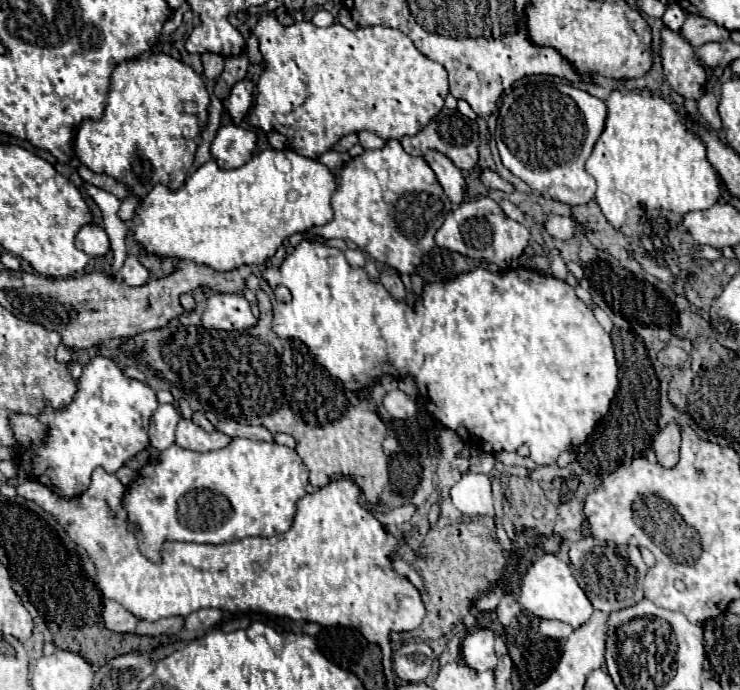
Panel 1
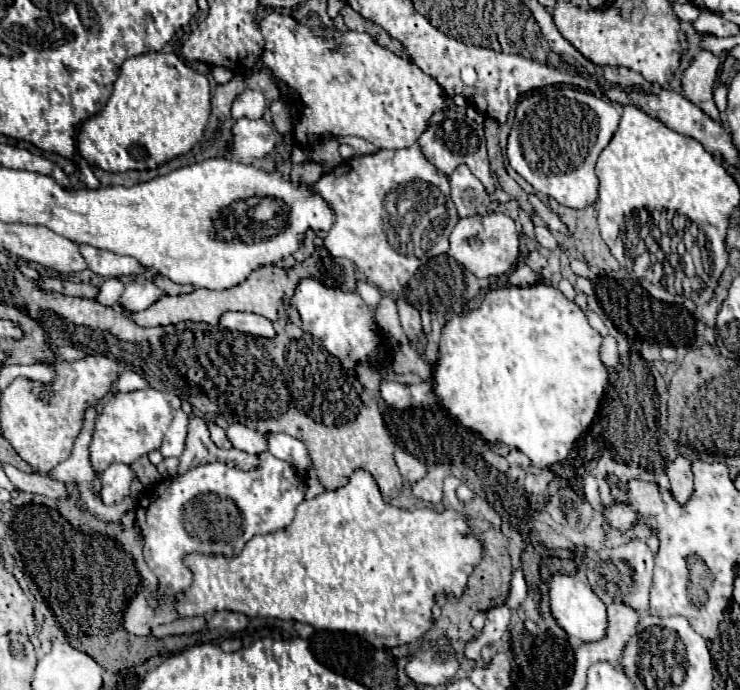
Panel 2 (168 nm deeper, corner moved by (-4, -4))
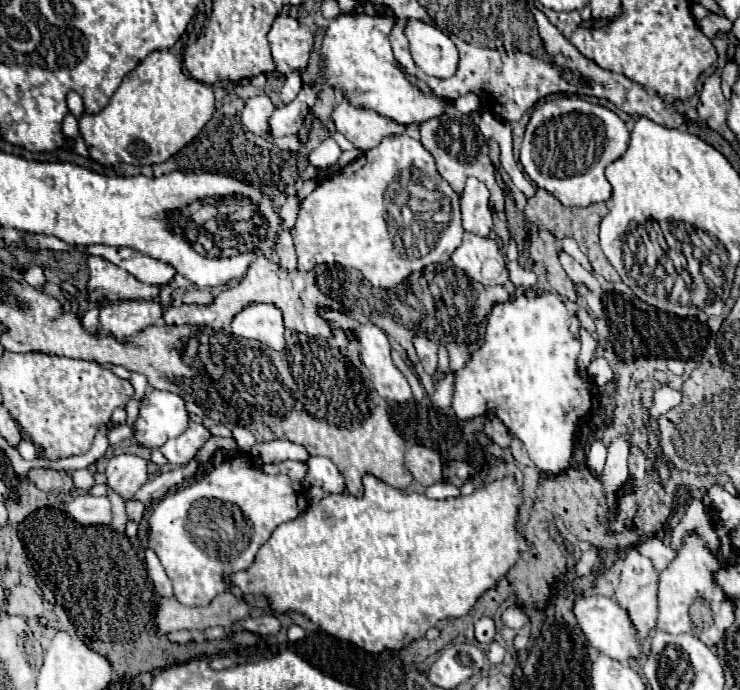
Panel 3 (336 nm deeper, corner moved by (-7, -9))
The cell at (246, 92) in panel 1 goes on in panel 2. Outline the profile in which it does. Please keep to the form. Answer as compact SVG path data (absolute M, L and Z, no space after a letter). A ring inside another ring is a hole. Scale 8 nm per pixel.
M245 90L233 102L231 114L235 120L239 120L239 118L253 118L253 114L265 114L265 110L267 104L261 90Z

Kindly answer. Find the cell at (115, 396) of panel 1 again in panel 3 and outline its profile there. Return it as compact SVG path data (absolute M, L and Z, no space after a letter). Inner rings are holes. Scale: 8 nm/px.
M152 389L142 397L140 413L132 423L134 439L146 449L158 449L168 439L184 433L188 421L182 397Z

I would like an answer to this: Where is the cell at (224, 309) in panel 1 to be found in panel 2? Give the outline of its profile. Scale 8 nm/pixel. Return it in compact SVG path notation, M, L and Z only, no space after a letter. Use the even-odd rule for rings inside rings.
M227 312L227 314L221 316L219 324L223 328L239 330L239 332L253 334L253 336L263 336L263 338L273 338L275 336L273 322L267 320L265 316L251 314L251 312Z

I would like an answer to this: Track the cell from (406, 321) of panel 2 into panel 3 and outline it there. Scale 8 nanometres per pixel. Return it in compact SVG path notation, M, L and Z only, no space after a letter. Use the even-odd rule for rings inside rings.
M412 337L412 345L418 353L418 359L422 361L422 367L426 369L426 373L434 375L436 371L436 351L438 351L438 343L430 341L428 337Z

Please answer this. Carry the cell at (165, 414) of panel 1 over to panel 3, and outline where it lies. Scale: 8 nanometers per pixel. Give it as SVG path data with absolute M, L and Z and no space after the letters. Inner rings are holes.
M190 421L188 429L182 435L168 439L160 451L172 465L184 465L196 455L196 451L202 447L202 443L208 437L210 437L210 433L204 425Z

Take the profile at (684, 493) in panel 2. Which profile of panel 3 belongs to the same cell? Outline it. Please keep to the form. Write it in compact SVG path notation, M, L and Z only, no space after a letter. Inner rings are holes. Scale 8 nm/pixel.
M690 489L690 493L692 493L692 501L688 501L680 523L670 533L670 549L674 549L674 551L680 549L680 539L686 531L700 531L700 535L708 543L708 547L718 547L718 537L710 525L708 515L706 515L700 491Z

